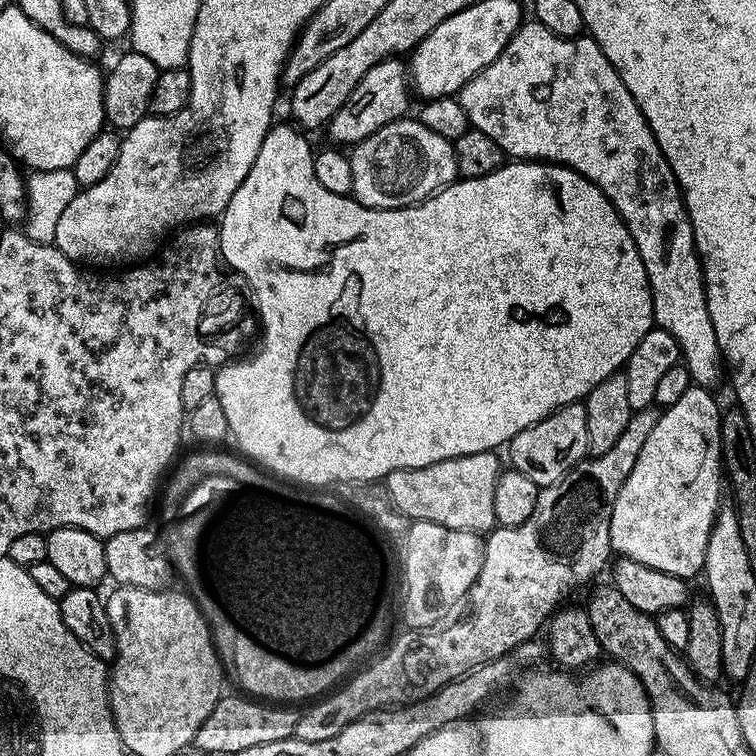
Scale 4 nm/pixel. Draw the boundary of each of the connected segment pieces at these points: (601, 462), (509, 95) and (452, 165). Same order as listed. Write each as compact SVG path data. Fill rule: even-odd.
M656 406L635 409L630 422L626 422L626 430L622 430L618 442L614 442L614 446L610 446L606 454L589 455L576 463L560 479L560 483L545 484L537 491L534 511L530 518L526 518L526 522L509 528L497 526L487 533L482 570L478 570L478 578L466 597L468 613L457 624L452 624L449 628L441 627L435 634L425 635L428 636L425 640L420 640L419 631L401 631L402 634L396 641L393 639L371 663L359 669L347 683L337 687L331 694L309 703L300 712L295 739L302 742L326 742L334 738L338 730L350 726L350 722L362 718L367 712L418 702L442 690L442 686L461 680L470 670L515 653L518 646L529 643L535 637L532 635L539 628L541 631L552 613L561 607L563 600L560 599L571 588L594 579L604 567L604 571L609 567L614 556L610 542L610 514L614 510L614 498L618 498L618 490L622 490L626 478L630 478L634 462L638 462L638 454L642 454L642 446L646 446L646 438L650 438L654 426L658 426L660 413L661 409Z
M535 18L529 19L529 24L528 21L521 23L520 29L512 35L510 42L506 42L506 50L502 50L502 54L498 54L498 58L494 58L494 62L490 62L490 66L486 66L481 72L474 74L474 78L470 78L470 82L466 82L466 86L461 88L458 93L458 99L469 125L478 129L482 134L494 138L494 142L498 142L498 146L502 146L505 157L515 158L520 162L563 164L564 167L573 168L578 174L582 174L590 183L598 186L598 190L602 190L602 194L606 194L606 198L616 207L622 222L630 230L630 238L634 238L634 246L638 246L638 254L646 266L646 278L650 282L652 291L652 319L655 327L666 330L678 342L682 363L688 369L693 385L698 388L715 389L715 384L723 376L725 379L726 365L720 354L718 338L714 334L714 322L710 322L710 310L706 306L704 271L700 269L700 258L696 255L692 223L688 212L684 209L684 195L680 193L678 182L674 178L642 110L638 110L638 102L634 102L630 90L626 90L622 78L618 78L618 70L614 70L614 66L610 66L606 54L602 54L602 50L594 43L592 37L587 34L559 36L546 30L546 26L539 24Z
M416 118L395 120L382 130L370 134L360 144L351 149L350 159L354 170L354 186L352 196L367 208L406 208L428 199L434 192L448 187L457 179L456 149L453 141L442 138L442 134L434 134L425 124Z

